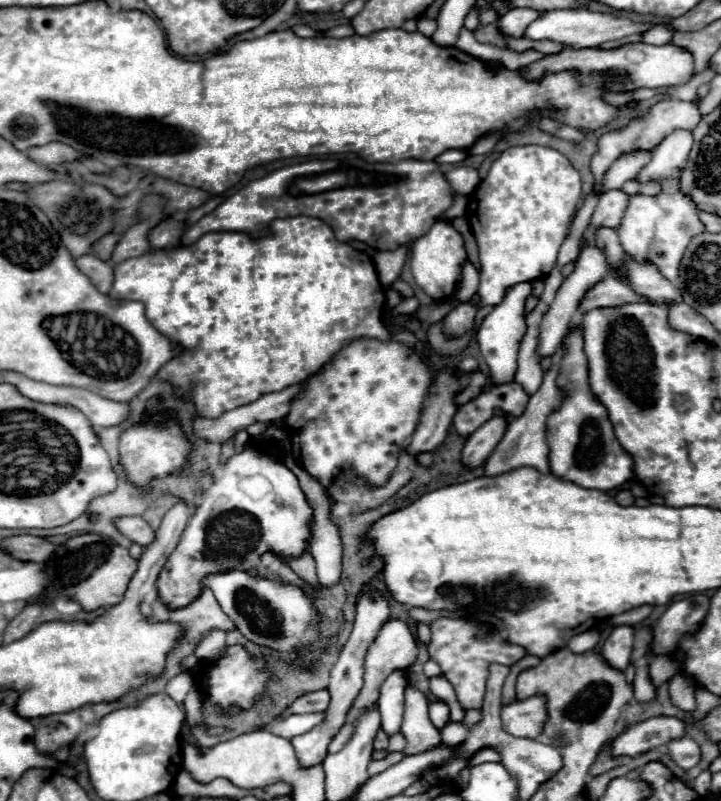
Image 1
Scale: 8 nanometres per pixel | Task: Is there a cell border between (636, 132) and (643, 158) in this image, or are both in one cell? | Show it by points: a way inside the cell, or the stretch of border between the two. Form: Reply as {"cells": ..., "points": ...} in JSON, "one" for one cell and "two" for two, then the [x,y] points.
{"cells":"two","points":[[602,192],[605,173],[609,172],[613,163],[620,156],[637,151],[652,152]]}

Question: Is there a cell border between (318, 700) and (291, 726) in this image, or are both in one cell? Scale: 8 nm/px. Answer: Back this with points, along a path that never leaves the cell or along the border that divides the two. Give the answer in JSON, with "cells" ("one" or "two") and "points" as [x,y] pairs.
{"cells":"two","points":[[275,720],[282,721],[287,719],[287,717],[290,717],[291,715],[314,713],[327,710]]}

